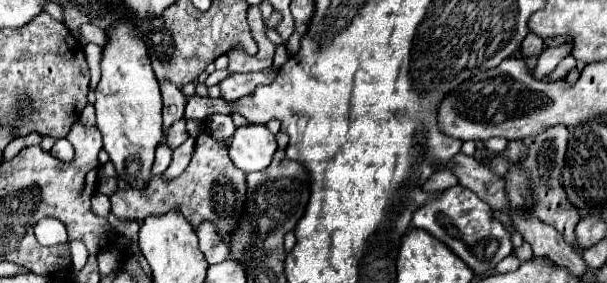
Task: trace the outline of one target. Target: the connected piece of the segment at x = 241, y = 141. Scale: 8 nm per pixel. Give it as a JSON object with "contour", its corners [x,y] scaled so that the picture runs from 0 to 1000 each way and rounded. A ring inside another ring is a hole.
{"contour":[[[437,438],[394,445],[377,509],[377,551],[400,608],[437,601],[456,530],[453,473]]]}

